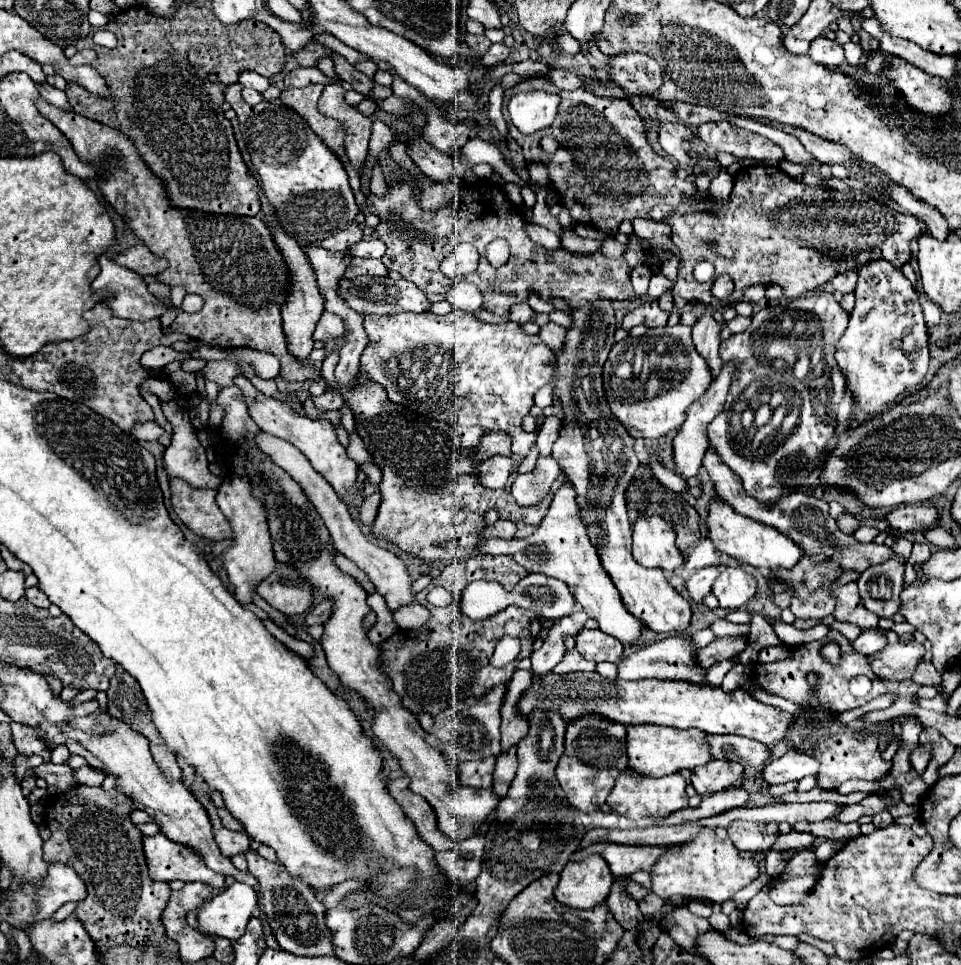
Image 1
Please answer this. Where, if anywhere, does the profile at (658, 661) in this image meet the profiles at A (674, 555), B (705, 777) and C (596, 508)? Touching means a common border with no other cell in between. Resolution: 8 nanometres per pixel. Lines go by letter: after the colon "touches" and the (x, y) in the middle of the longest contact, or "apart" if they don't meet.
A: apart
B: apart
C: touches (676, 634)

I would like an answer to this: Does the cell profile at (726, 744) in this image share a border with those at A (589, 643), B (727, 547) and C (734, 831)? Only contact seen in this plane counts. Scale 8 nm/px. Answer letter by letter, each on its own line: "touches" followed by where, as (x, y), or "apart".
A: apart
B: apart
C: apart

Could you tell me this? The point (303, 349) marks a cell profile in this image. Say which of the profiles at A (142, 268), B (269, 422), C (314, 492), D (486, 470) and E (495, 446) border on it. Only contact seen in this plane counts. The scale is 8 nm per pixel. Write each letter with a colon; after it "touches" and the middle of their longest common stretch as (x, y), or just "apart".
A: apart
B: apart
C: apart
D: apart
E: apart

